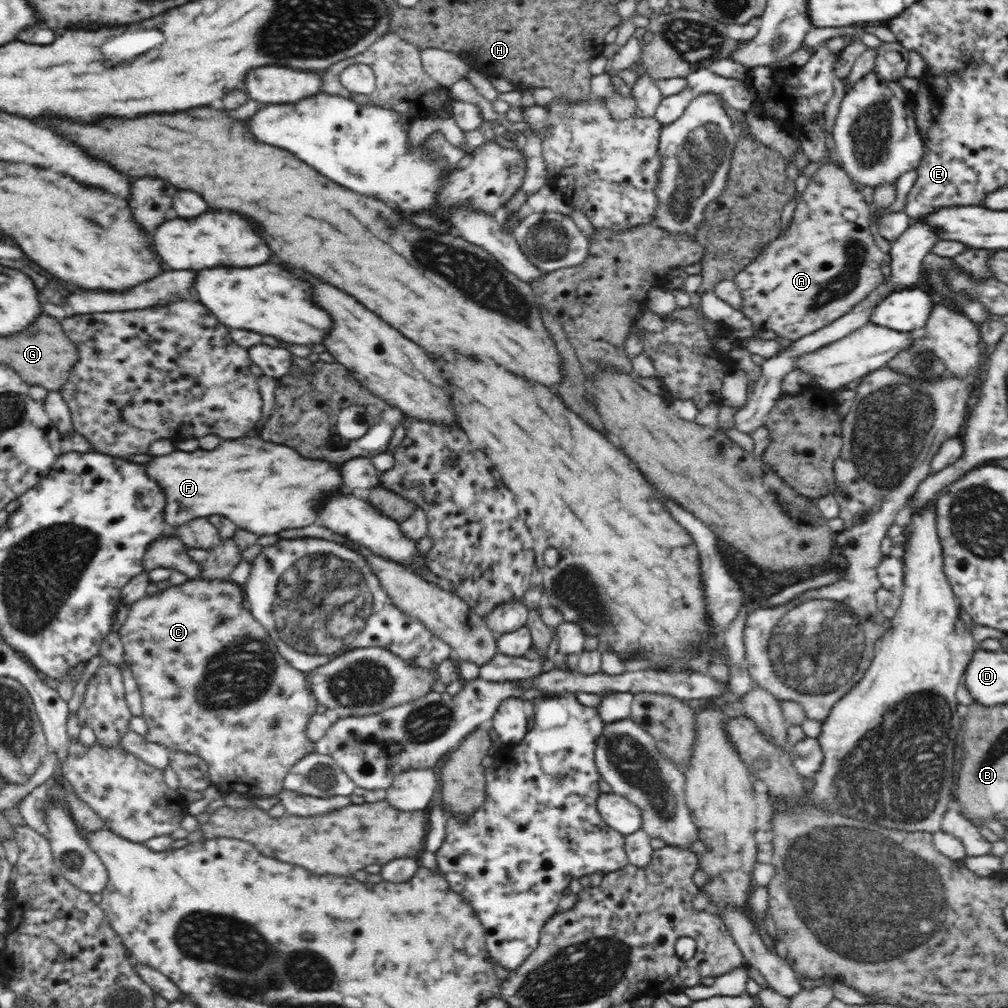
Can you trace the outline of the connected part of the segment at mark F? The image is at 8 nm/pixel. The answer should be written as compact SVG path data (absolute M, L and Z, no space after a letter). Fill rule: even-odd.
M260 436L222 440L220 446L210 452L201 448L193 452L176 448L169 454L153 456L149 462L142 465L149 477L157 482L166 494L166 522L170 524L169 528L177 528L194 518L208 518L212 514L220 514L230 518L237 528L246 529L256 536L277 535L281 530L314 524L318 516L316 508L320 508L322 500L332 493L347 491L343 486L341 466L330 466L322 460L304 460L292 448L264 442Z

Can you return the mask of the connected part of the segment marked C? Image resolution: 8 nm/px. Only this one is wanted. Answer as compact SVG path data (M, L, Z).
M189 579L180 586L170 586L159 594L145 596L134 602L129 609L129 616L119 630L120 639L124 648L123 662L132 671L137 686L142 696L142 716L147 724L147 734L144 736L148 742L162 744L169 748L170 752L184 751L195 754L208 763L210 780L214 784L220 784L224 788L224 782L230 790L249 797L271 797L284 789L283 780L294 764L307 754L315 752L315 743L310 742L306 736L309 718L317 710L318 701L314 693L310 692L307 673L296 670L282 658L278 647L274 646L268 631L254 619L253 614L245 608L243 588L231 580L201 580Z

